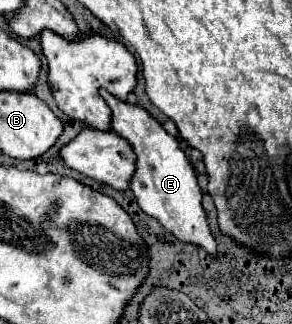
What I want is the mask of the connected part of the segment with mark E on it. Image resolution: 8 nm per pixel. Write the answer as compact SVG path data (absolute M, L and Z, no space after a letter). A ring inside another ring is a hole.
M101 91L101 97L111 109L111 129L127 139L135 151L135 173L129 189L133 191L141 211L157 219L179 241L203 247L207 253L217 255L217 243L209 231L205 211L201 207L201 189L197 185L195 169L187 155L179 147L177 137L169 135L143 107L115 99L109 91Z

